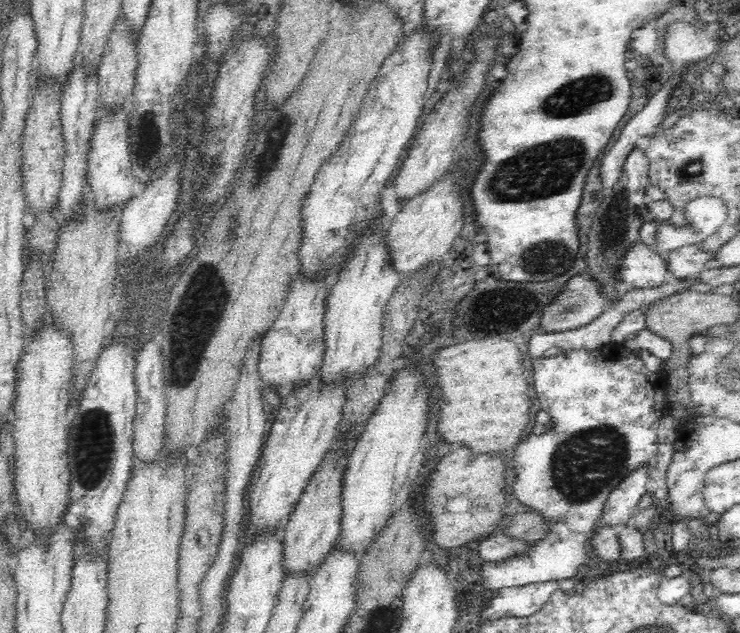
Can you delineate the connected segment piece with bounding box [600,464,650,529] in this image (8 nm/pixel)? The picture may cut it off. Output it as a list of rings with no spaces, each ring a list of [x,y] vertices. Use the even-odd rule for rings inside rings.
[[[648,465],[635,468],[610,494],[600,518],[601,525],[617,529],[626,526],[637,511],[640,498],[646,494],[646,484],[650,480]]]

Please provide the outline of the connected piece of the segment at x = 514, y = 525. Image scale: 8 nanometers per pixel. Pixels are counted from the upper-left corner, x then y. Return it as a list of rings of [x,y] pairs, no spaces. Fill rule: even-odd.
[[[523,509],[513,516],[502,532],[522,540],[538,541],[552,532],[551,520],[536,509]]]

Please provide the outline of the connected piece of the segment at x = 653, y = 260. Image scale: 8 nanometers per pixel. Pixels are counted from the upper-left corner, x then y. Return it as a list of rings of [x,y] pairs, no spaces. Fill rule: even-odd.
[[[640,242],[632,246],[623,261],[621,278],[623,279],[622,282],[629,284],[632,289],[659,288],[665,286],[673,279],[669,268],[669,260],[664,260],[654,248]]]

